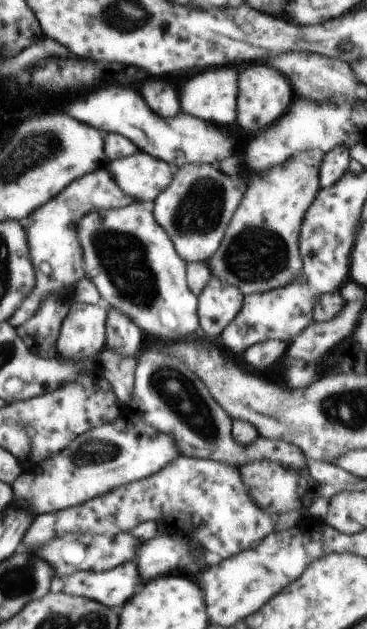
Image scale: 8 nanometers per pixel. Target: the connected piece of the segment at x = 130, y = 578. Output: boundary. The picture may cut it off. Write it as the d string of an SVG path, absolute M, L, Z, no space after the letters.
M133 560L118 565L112 570L77 572L76 574L61 578L64 585L62 592L95 600L113 609L115 613L119 613L119 610L135 595L139 582L141 584L144 583L143 580L139 580L139 572L137 570L137 560Z

